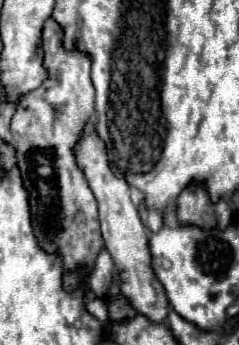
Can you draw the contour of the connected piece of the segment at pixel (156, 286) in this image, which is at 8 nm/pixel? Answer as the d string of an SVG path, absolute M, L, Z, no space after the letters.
M94 121L86 123L84 133L80 135L80 139L74 145L74 157L76 157L76 165L82 169L88 187L92 189L96 201L98 201L98 213L100 213L100 223L102 223L102 237L104 237L104 245L110 251L112 259L114 259L114 267L116 273L122 281L120 289L124 293L124 297L130 299L130 303L138 309L138 313L146 315L150 321L162 323L168 315L168 299L166 299L166 291L162 287L162 283L158 281L154 269L152 269L152 255L148 249L148 235L144 231L144 225L140 221L140 215L130 199L130 185L124 179L118 179L112 169L110 169L110 161L108 161L108 149L106 143L98 137L96 133L96 125Z

